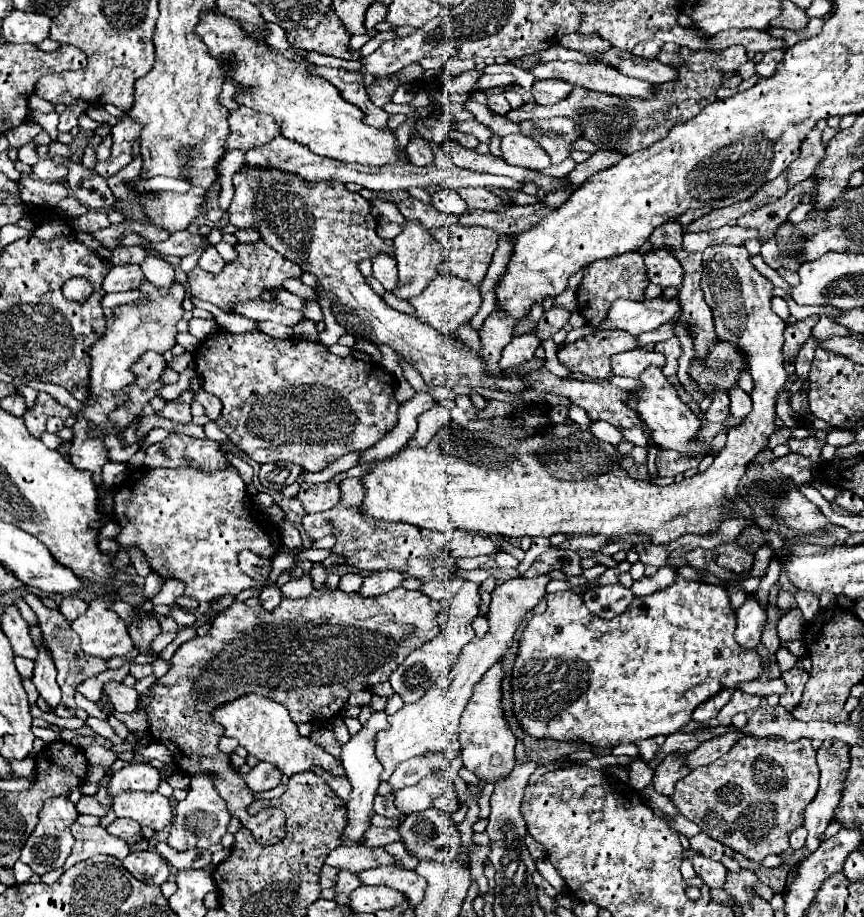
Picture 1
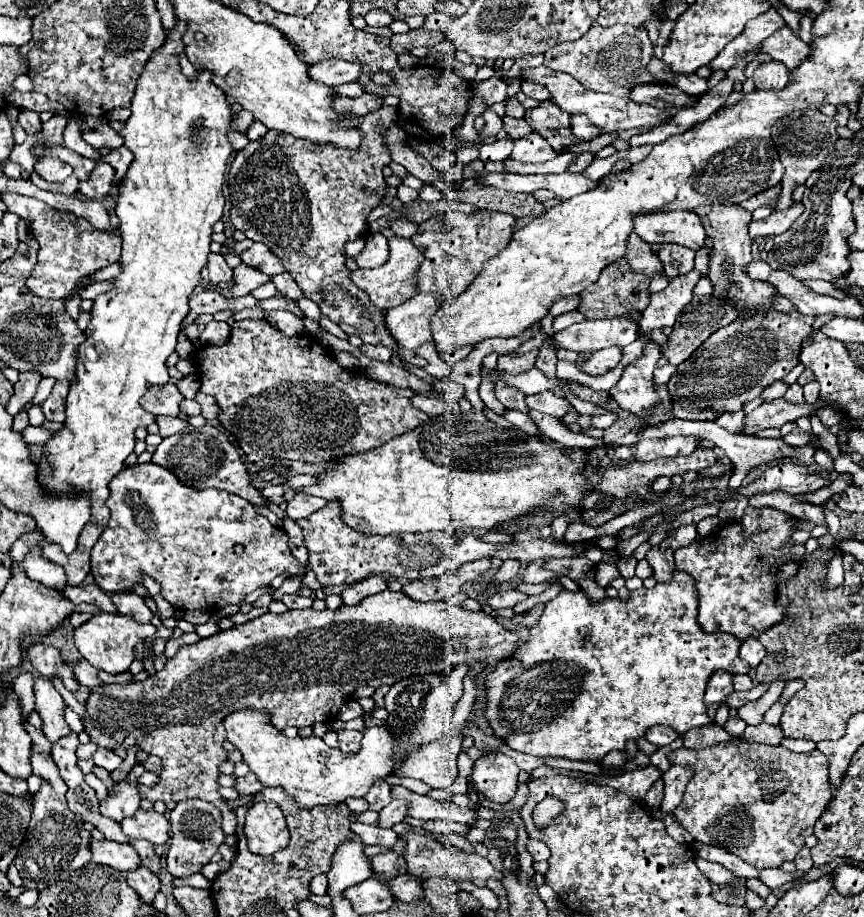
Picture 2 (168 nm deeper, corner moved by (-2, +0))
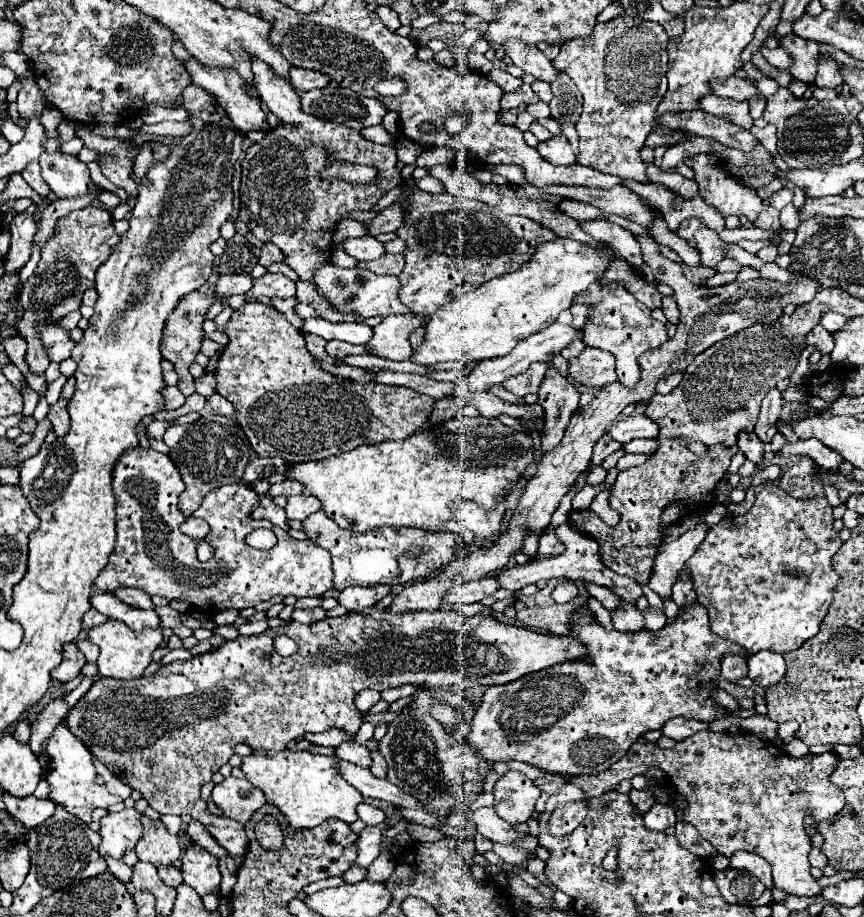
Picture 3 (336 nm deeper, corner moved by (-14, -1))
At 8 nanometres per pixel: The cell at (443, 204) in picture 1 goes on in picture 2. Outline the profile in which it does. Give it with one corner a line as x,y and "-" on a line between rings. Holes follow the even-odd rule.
422,186
422,190
420,190
420,200
424,200
424,202
438,202
442,198
444,198
444,194
438,188

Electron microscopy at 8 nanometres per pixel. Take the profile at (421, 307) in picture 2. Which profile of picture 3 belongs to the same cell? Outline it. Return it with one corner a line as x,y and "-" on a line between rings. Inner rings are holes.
414,313
384,317
382,323
374,327
374,335
366,343
366,351
382,359
406,361
406,357
412,355
408,335
422,325
424,323

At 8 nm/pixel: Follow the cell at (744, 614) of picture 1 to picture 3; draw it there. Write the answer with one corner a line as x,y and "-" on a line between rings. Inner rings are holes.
760,651
748,657
748,677
762,689
776,685
786,675
786,663
782,655
772,651

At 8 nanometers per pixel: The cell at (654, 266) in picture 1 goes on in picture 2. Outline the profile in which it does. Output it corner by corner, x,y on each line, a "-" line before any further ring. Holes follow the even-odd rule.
636,232
628,236
628,252
626,260
630,262
632,270
638,274
644,274
648,278
664,272
664,262
658,258
658,254
652,250
652,244
642,240

